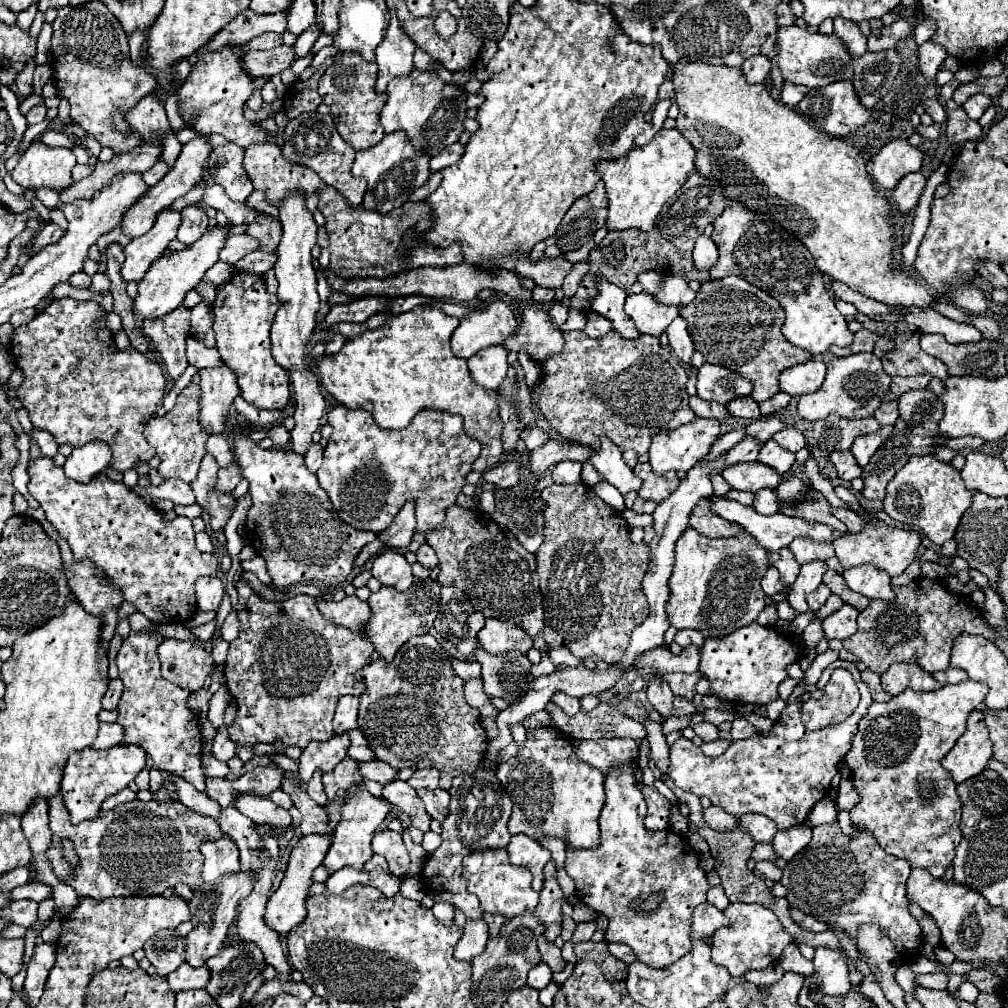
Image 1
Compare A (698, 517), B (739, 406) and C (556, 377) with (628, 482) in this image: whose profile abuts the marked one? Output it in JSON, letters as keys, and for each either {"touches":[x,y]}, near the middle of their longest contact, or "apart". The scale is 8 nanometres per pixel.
{"A":"apart","B":"apart","C":{"touches":[609,440]}}

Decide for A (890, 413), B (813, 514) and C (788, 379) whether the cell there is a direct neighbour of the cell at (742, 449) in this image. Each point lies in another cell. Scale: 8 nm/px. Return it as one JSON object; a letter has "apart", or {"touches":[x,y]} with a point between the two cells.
{"A":"apart","B":"apart","C":"apart"}

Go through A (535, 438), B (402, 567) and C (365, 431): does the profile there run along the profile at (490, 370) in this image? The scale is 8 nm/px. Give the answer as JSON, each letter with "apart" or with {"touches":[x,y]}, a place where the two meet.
{"A":"apart","B":"apart","C":"apart"}

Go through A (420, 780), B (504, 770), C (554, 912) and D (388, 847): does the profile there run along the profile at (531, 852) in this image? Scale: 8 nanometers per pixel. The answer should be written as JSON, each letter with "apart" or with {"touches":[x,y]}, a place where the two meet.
{"A":"apart","B":{"touches":[527,836]},"C":{"touches":[543,874]},"D":"apart"}

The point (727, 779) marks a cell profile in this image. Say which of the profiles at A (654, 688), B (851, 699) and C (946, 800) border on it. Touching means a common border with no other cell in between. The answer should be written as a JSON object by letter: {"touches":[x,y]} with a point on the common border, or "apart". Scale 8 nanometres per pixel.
{"A":"apart","B":{"touches":[820,728]},"C":{"touches":[856,730]}}

